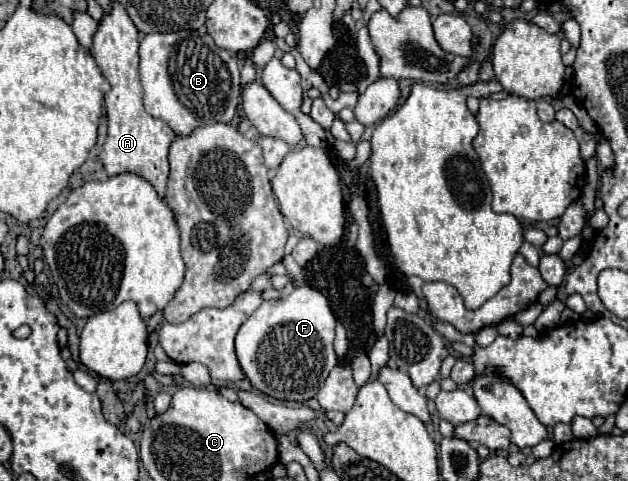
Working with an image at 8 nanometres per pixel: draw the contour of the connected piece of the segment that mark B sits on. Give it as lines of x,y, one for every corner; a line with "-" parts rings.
171,32
147,34
139,46
139,72
143,94
147,94
145,110
153,118
165,120
175,134
191,134
195,126
231,122
237,112
241,84
237,60
219,48
207,32

